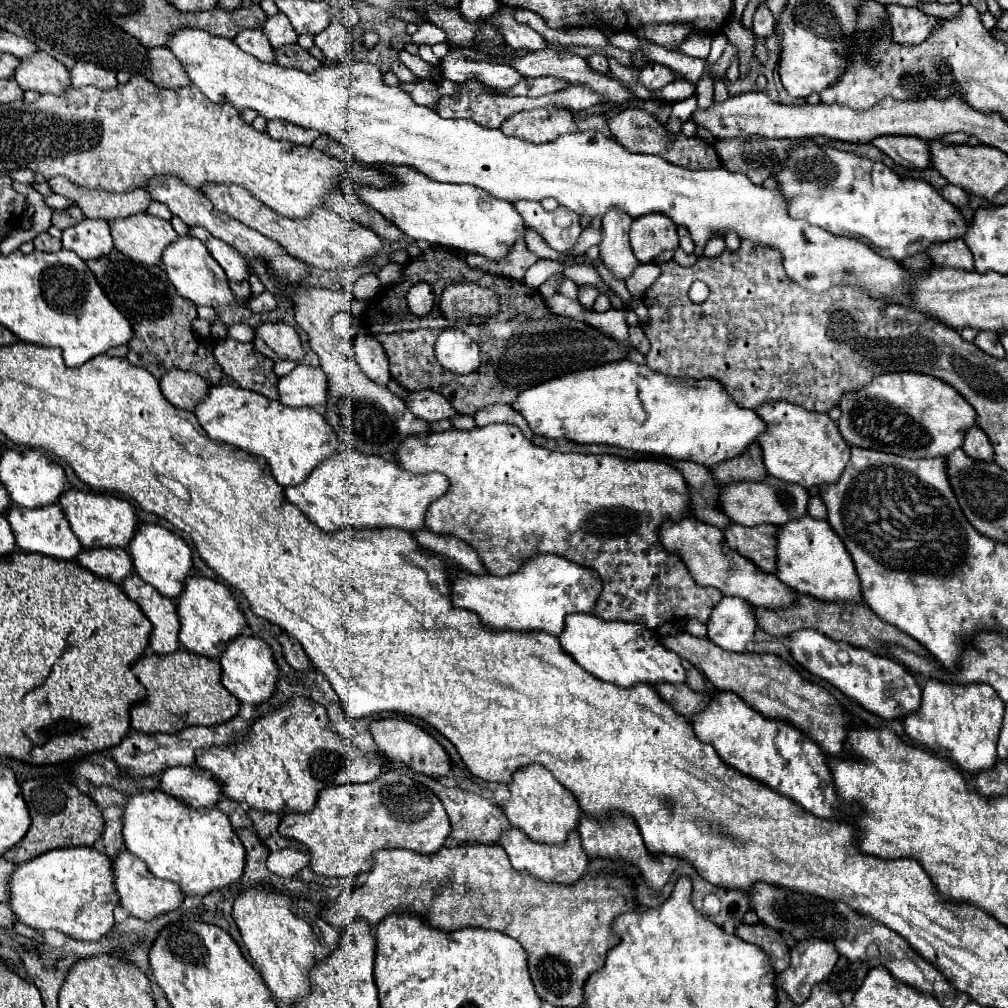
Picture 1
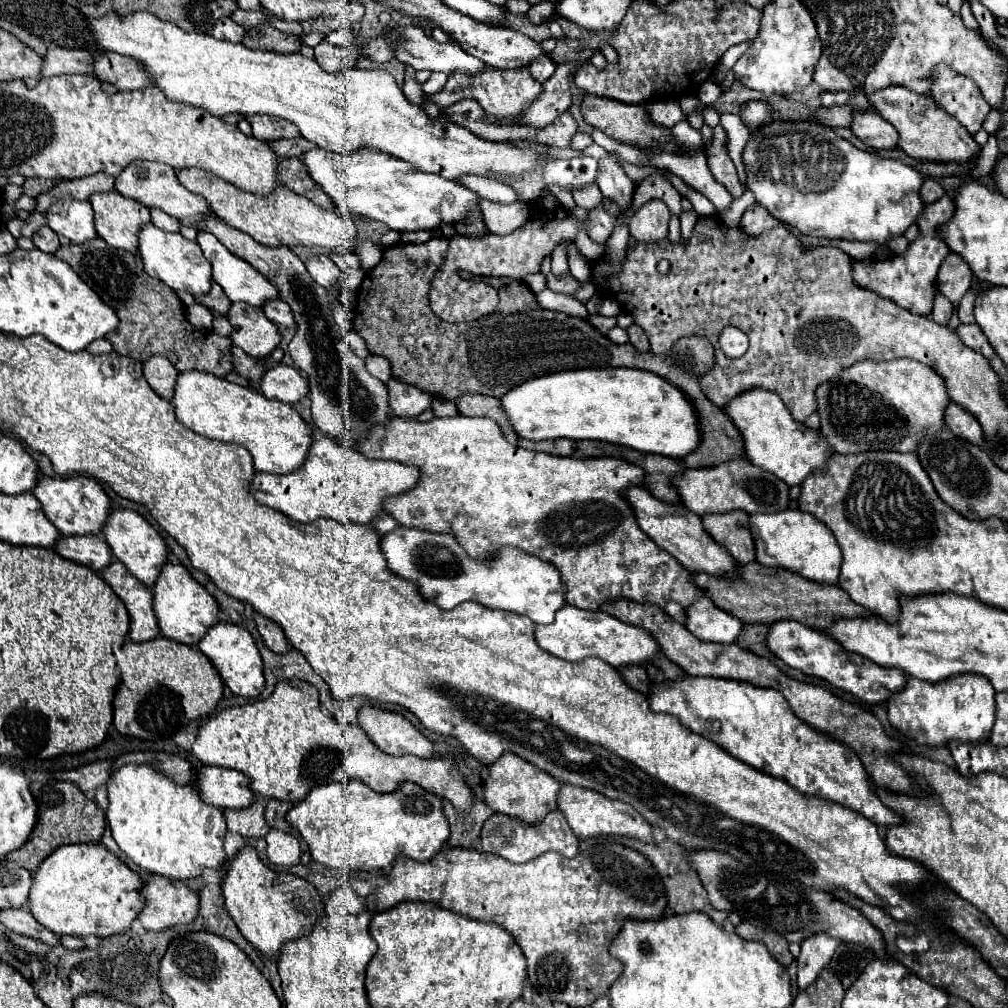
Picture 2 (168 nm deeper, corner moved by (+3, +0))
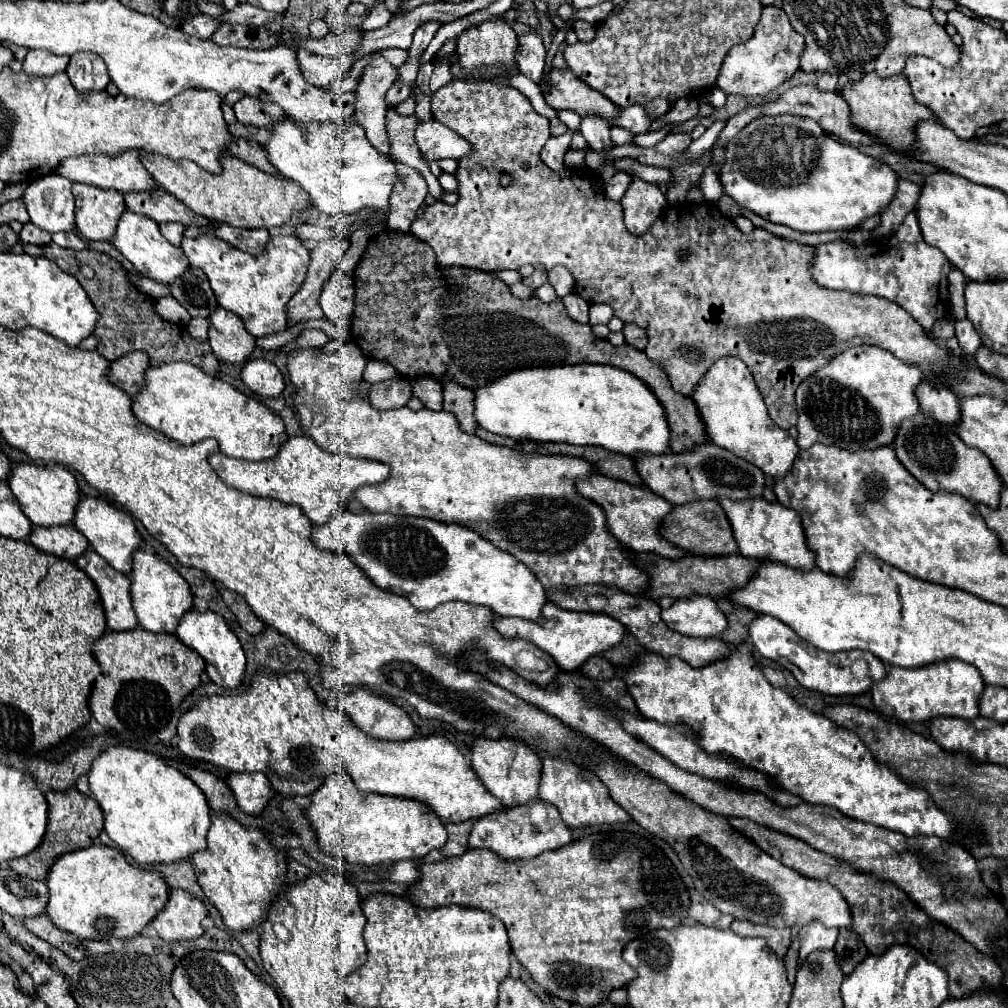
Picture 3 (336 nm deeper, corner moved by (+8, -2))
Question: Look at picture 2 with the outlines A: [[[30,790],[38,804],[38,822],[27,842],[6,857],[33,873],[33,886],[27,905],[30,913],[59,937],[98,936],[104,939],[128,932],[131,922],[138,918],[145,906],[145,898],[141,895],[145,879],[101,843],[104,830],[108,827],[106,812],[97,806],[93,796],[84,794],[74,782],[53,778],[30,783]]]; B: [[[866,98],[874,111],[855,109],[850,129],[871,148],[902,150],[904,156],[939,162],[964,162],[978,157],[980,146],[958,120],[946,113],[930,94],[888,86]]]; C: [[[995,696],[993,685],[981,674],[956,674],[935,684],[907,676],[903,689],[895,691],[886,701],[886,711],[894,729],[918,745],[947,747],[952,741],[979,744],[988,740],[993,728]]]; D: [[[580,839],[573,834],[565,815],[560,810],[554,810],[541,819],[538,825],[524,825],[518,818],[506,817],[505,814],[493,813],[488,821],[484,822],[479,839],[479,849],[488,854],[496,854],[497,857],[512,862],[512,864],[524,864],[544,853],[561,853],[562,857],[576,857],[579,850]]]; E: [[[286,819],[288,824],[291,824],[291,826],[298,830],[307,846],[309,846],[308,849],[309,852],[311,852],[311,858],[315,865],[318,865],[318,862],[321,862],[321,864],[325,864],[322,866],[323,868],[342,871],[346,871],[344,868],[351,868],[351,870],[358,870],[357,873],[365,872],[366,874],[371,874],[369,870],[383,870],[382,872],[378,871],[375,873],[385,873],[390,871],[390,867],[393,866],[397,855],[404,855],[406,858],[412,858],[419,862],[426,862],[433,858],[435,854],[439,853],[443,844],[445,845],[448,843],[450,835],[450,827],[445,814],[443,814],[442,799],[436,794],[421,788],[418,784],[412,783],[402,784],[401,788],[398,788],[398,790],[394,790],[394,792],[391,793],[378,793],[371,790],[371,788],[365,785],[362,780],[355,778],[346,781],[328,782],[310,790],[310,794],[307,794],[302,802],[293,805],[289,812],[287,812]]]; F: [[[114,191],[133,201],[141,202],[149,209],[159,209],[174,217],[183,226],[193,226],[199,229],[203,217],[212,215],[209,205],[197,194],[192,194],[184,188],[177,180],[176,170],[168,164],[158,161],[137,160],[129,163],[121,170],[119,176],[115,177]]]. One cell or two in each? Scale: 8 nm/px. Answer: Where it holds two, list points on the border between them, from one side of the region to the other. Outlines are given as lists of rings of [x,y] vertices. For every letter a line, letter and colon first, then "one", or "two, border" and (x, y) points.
A: two, border (99, 841), (59, 845), (32, 872)
B: two, border (873, 111), (876, 111), (894, 128), (897, 134), (898, 147)
C: one
D: one
E: one
F: one

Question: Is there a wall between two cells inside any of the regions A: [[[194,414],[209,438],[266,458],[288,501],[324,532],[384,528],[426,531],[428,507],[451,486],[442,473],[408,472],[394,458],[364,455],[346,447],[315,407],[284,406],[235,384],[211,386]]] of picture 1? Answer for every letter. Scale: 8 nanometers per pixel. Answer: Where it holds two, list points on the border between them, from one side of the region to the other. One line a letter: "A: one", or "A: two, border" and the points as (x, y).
A: two, border (346, 447), (331, 457), (324, 459), (299, 484), (284, 488)

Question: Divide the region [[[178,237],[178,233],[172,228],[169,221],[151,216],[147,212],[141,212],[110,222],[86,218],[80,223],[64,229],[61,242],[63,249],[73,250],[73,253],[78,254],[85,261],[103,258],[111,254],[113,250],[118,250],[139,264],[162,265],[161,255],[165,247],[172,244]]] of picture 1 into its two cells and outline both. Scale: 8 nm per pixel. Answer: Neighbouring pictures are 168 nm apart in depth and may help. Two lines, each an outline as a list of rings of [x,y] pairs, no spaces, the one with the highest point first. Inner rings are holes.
[[[141,212],[126,218],[117,218],[117,220],[110,221],[109,225],[115,250],[120,251],[124,256],[135,260],[139,264],[162,265],[161,255],[165,247],[179,237],[169,221],[151,216],[147,212]]]
[[[86,218],[62,231],[63,249],[73,250],[82,260],[96,260],[111,254],[114,239],[109,222]]]

